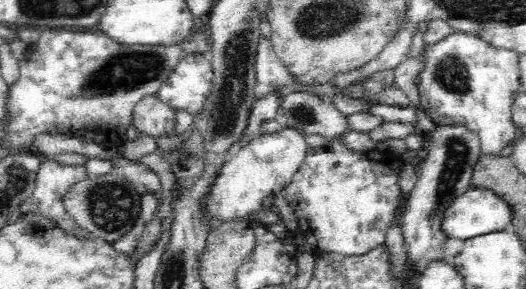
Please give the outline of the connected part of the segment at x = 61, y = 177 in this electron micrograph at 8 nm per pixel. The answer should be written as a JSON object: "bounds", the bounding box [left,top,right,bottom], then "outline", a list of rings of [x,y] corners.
{"bounds":[19,158,89,237],"outline":[[[43,158],[37,171],[35,189],[31,197],[21,202],[19,216],[29,212],[39,212],[53,218],[56,225],[63,230],[83,237],[89,234],[86,229],[73,223],[69,215],[66,215],[62,195],[75,182],[87,177],[87,169],[83,165],[61,165],[53,158]]]}

